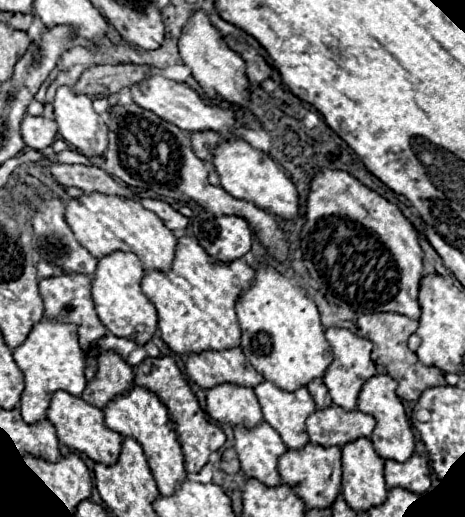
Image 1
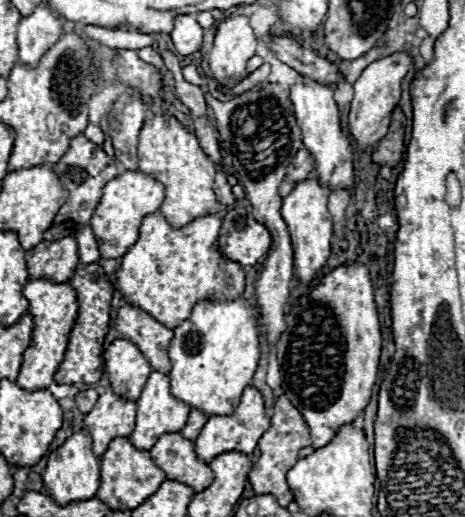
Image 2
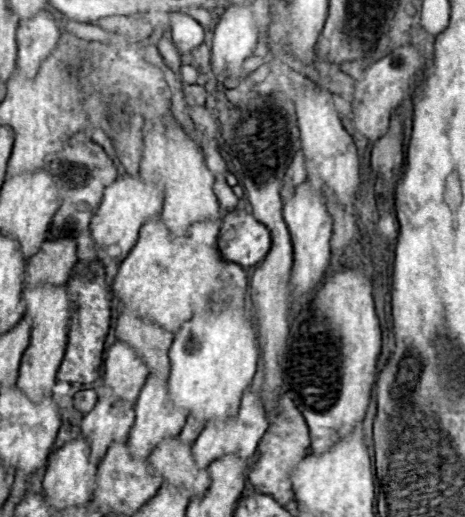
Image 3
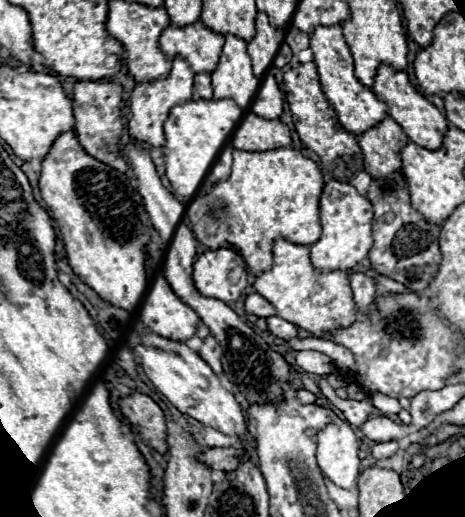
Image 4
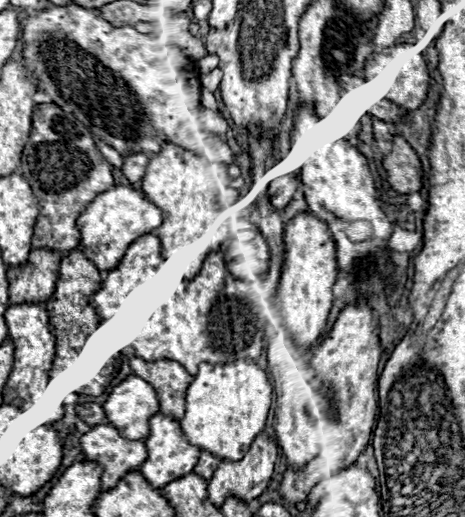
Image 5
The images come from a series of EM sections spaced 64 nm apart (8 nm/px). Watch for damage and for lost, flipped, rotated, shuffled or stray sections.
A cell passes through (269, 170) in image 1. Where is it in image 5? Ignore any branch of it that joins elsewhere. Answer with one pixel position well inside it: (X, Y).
(305, 295)

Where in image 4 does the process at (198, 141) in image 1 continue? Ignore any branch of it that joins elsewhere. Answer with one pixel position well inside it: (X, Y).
(210, 352)

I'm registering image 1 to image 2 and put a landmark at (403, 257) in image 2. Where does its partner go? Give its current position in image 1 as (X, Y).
(351, 135)

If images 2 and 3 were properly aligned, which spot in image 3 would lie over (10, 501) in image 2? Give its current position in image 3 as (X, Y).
(10, 501)

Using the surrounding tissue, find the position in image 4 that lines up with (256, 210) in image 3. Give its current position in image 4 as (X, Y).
(224, 307)

